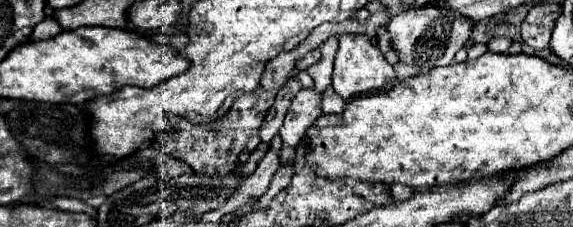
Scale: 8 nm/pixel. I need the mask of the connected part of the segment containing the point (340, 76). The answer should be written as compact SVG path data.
M344 34L340 36L340 46L334 60L334 74L332 74L332 88L346 100L354 98L356 94L370 92L370 90L388 90L396 84L394 68L384 60L382 52L370 44L366 34Z

